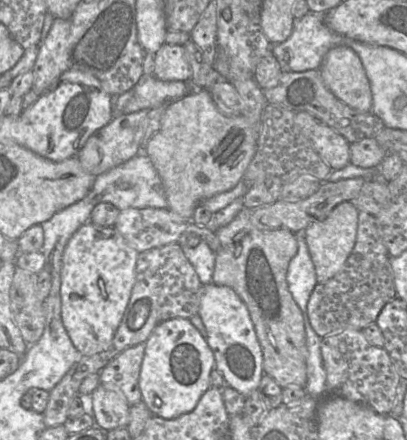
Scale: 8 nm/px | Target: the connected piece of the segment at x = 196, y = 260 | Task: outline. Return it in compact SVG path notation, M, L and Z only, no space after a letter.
M183 232L177 242L180 244L186 258L194 267L200 282L203 285L210 284L212 283L215 269L216 253L210 249L209 245L203 238L201 238L198 246L191 248L187 244L187 236L189 234L195 233Z

